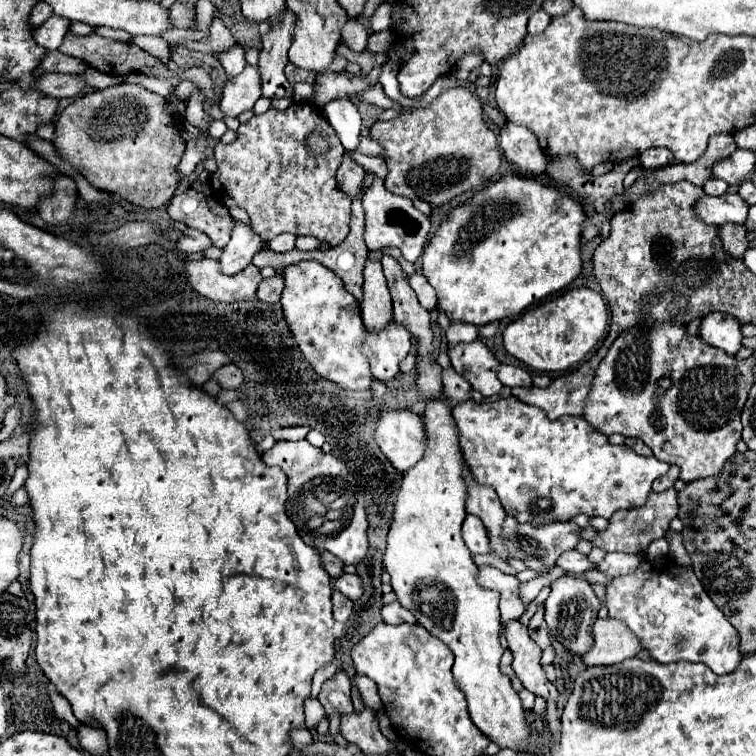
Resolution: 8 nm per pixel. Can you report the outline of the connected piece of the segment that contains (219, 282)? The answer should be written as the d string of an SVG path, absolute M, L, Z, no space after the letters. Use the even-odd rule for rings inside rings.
M217 260L187 262L185 274L197 294L215 302L255 300L255 290L261 282L259 268L247 266L243 272L227 276L221 274Z

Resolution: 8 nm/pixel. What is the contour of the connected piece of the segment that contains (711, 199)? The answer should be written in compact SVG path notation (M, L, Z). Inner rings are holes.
M739 194L703 196L695 204L697 218L703 220L705 224L715 224L715 226L721 226L727 222L743 224L747 218L747 210L749 206L743 202L743 198L739 198Z

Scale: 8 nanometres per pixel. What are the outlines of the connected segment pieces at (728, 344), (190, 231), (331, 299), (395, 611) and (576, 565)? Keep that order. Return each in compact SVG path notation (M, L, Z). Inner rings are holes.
M707 314L707 318L701 318L697 336L709 346L721 348L729 356L737 354L743 340L739 322L735 322L735 318L723 318L723 314Z
M187 228L183 232L183 236L177 240L177 250L189 254L189 252L203 252L205 248L211 246L211 240L207 238L207 234L195 230L195 228Z
M299 262L283 270L285 288L281 306L293 338L313 370L343 390L369 390L373 376L361 352L365 326L359 318L359 302L345 290L339 276L319 262Z
M397 600L391 604L383 604L381 608L381 618L385 624L417 624L417 618L411 614L411 610L403 608Z
M567 550L567 552L563 552L563 554L557 558L555 564L557 564L559 568L563 568L565 572L571 572L571 574L581 574L581 572L585 572L585 570L595 568L595 564L591 564L591 562L587 560L587 556L579 554L577 550Z

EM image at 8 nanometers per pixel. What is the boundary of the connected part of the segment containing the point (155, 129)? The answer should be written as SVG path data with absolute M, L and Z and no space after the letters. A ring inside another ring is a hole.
M123 82L77 98L59 114L51 142L91 186L117 194L133 206L159 208L173 198L179 184L175 166L185 150L181 124L165 110L163 96L137 84Z

